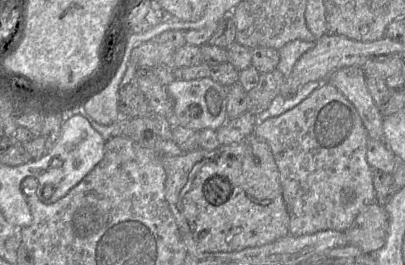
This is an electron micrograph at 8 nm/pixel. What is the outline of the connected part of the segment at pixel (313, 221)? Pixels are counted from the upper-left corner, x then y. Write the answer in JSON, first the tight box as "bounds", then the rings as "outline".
{"bounds":[254,82,376,236],"outline":[[[322,82],[291,110],[257,124],[254,135],[269,145],[278,167],[289,214],[289,234],[302,236],[325,230],[344,232],[364,207],[376,202],[373,169],[367,162],[368,132],[353,104],[329,82]]]}

